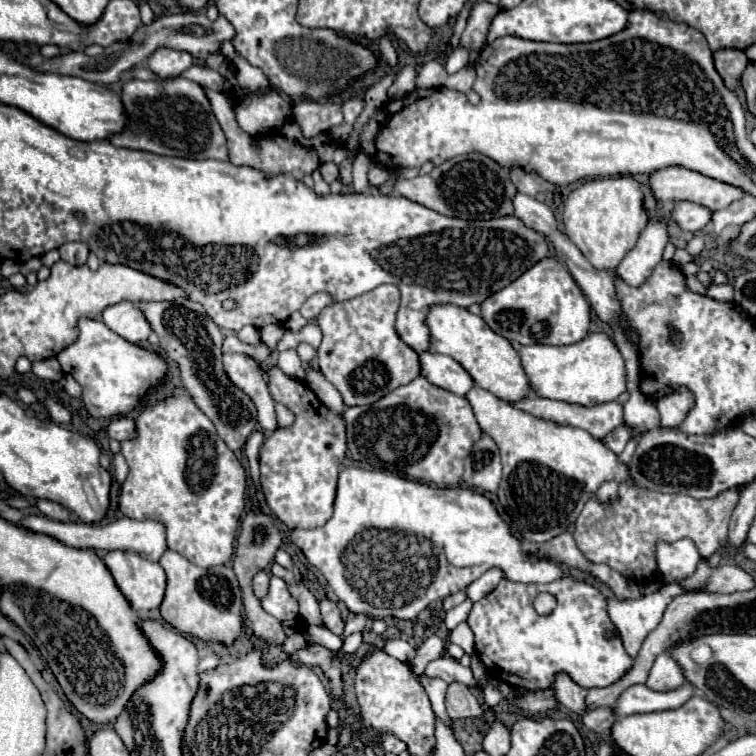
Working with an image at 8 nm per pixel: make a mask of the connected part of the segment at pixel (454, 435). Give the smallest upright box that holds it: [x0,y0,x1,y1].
[344,376,482,486]

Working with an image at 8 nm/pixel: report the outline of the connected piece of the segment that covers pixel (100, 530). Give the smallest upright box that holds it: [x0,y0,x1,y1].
[18,516,168,562]

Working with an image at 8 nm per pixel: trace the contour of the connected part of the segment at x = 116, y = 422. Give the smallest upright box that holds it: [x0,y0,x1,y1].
[108,416,134,442]

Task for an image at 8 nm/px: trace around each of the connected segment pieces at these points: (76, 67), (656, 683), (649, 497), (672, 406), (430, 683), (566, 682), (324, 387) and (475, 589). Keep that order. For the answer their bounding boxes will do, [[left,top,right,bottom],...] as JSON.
[[34,12,234,84],[646,654,684,690],[574,484,738,586],[656,386,694,426],[420,676,452,728],[552,674,588,716],[304,364,346,412],[464,568,502,602]]

